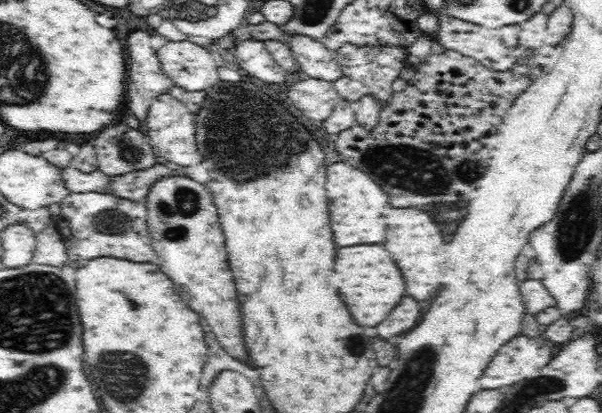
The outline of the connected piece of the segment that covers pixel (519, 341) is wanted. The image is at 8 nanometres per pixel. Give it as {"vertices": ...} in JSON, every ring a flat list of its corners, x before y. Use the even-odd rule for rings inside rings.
{"vertices":[[516,335,505,341,485,365,484,373,478,377,480,389,500,390,531,378,533,370,543,366,552,357,552,349,542,337,528,338]]}

